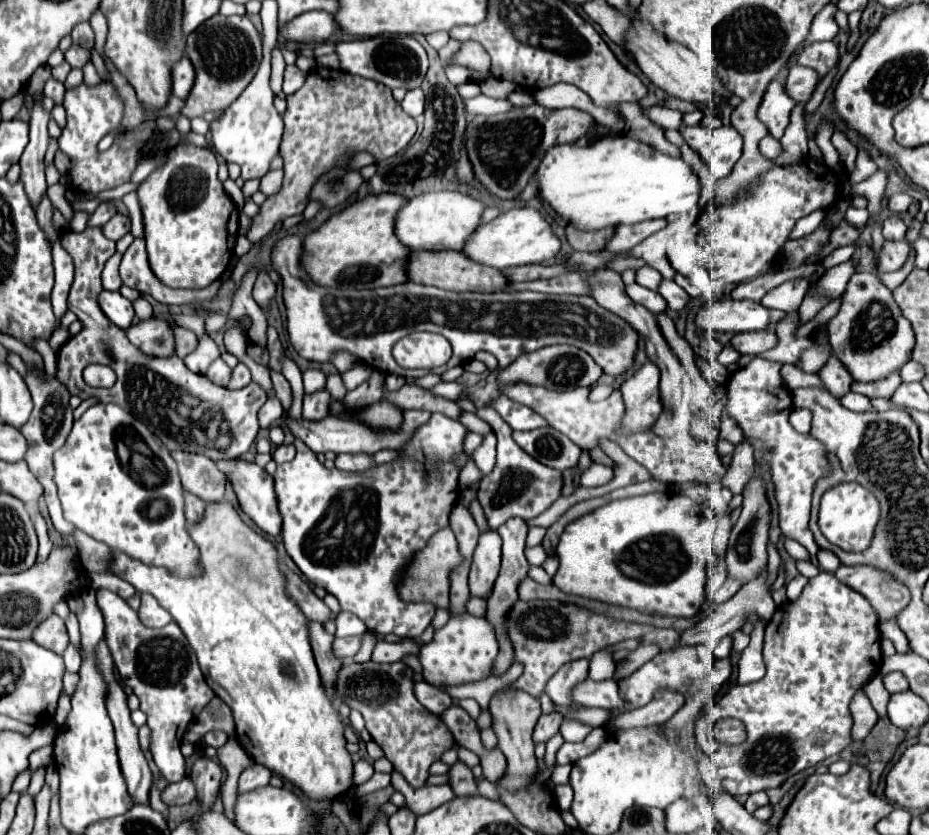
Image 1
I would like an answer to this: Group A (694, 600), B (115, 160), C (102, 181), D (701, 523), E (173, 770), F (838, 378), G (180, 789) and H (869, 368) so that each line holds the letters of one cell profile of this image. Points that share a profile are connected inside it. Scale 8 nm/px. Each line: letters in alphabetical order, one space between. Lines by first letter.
A D
B C
E
F
G
H

